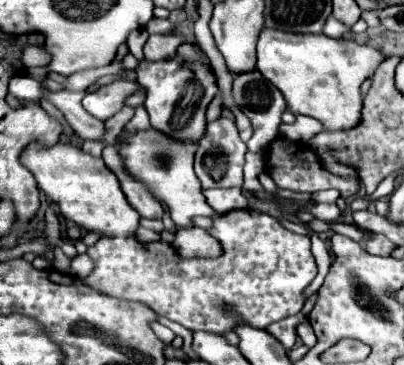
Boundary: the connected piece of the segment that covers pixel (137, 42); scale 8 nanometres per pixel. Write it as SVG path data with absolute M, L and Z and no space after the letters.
M140 28L138 32L130 32L130 36L128 36L128 40L126 40L128 50L130 50L138 60L144 60L144 56L142 56L142 46L144 46L146 38L148 38L148 32L146 32L144 28Z

